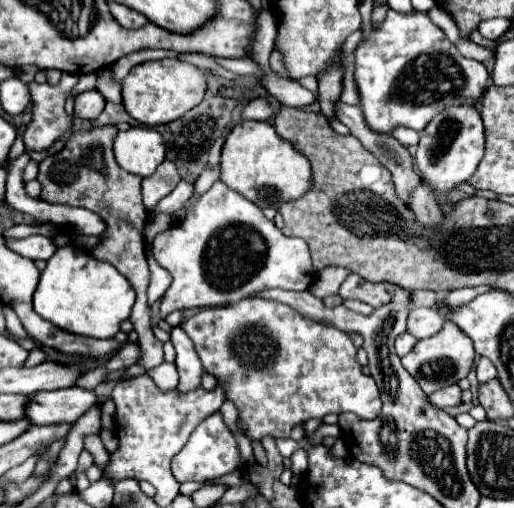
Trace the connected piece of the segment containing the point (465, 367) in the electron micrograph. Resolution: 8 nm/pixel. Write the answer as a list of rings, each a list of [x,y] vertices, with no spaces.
[[[446,321],[444,331],[436,333],[434,337],[428,339],[420,339],[414,349],[402,357],[402,365],[404,369],[418,381],[420,389],[430,395],[436,389],[444,389],[452,383],[458,383],[460,379],[464,379],[468,375],[468,371],[474,365],[474,347],[472,341],[450,321]]]

